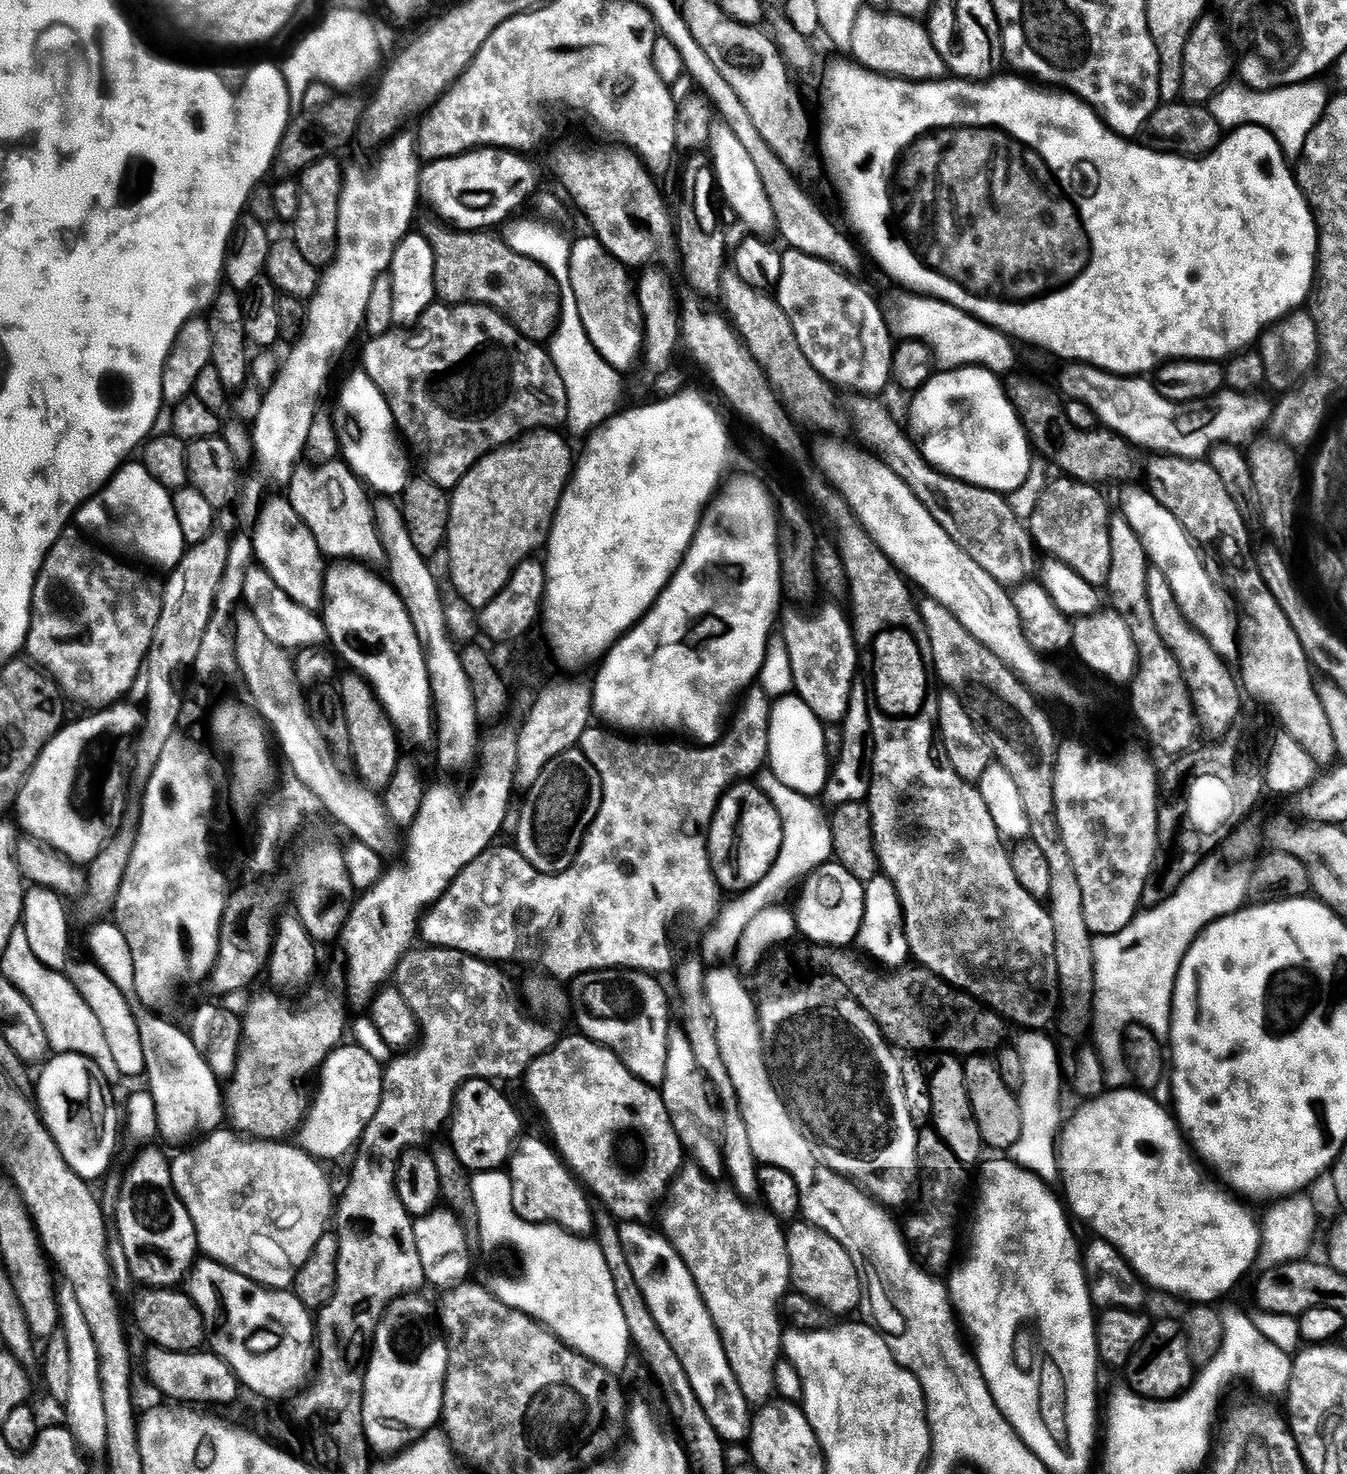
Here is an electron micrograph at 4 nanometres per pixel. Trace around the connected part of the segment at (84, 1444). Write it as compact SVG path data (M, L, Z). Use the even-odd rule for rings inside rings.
M63 1285L58 1292L60 1320L62 1330L67 1338L71 1356L70 1394L66 1401L68 1408L68 1426L72 1431L77 1445L92 1454L100 1455L107 1449L108 1435L106 1434L106 1410L103 1409L102 1384L100 1363L98 1362L97 1347L94 1345L93 1334L86 1323L86 1316L78 1305L73 1288Z

